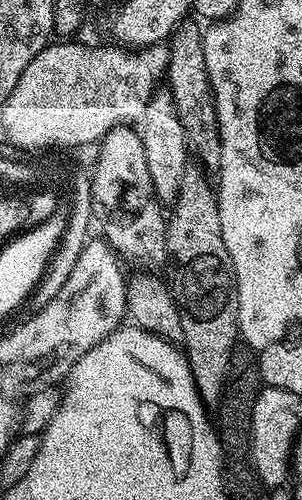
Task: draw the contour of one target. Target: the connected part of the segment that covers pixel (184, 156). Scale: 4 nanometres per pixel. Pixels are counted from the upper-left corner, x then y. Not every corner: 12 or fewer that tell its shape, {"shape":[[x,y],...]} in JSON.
{"shape":[[169,88],[139,122],[161,206],[175,206],[190,148]]}

